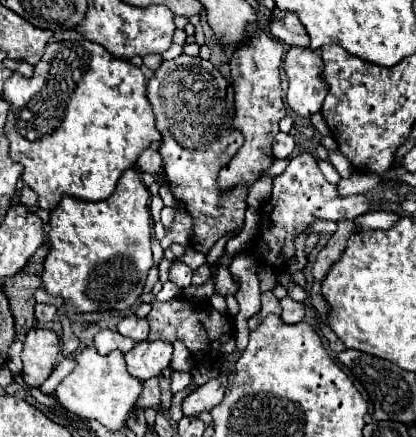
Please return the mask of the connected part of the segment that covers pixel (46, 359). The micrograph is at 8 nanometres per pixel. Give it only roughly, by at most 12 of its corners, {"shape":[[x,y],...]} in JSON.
{"shape":[[32,328],[24,338],[24,382],[40,388],[52,374],[60,340]]}

